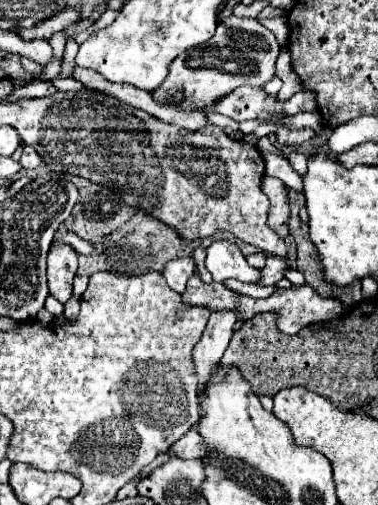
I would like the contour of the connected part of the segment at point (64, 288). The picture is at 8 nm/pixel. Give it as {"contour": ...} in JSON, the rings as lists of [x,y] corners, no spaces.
{"contour":[[[54,242],[48,254],[48,286],[50,294],[62,304],[66,304],[66,300],[72,296],[72,280],[76,276],[76,268],[78,256],[72,246]]]}

